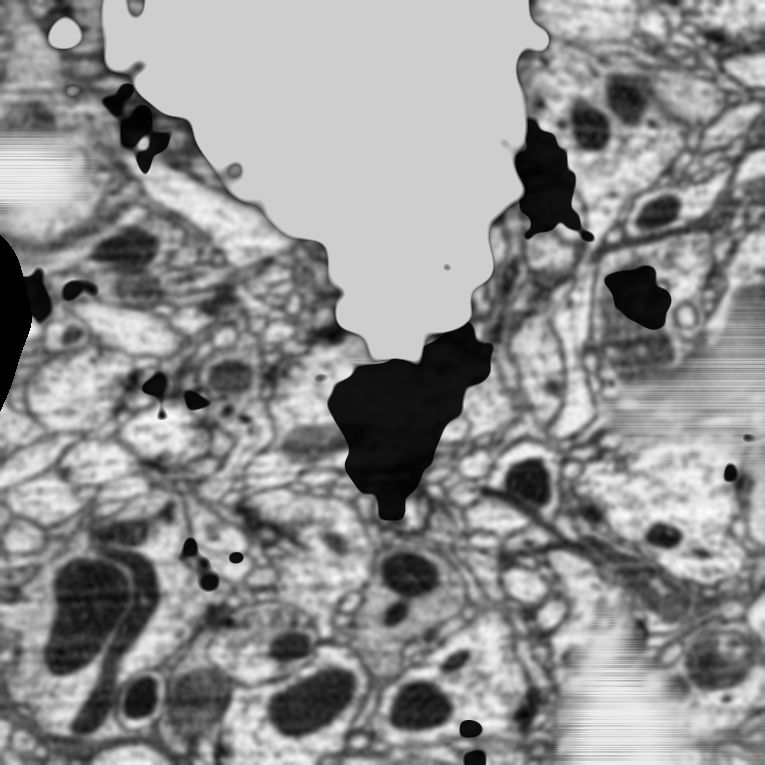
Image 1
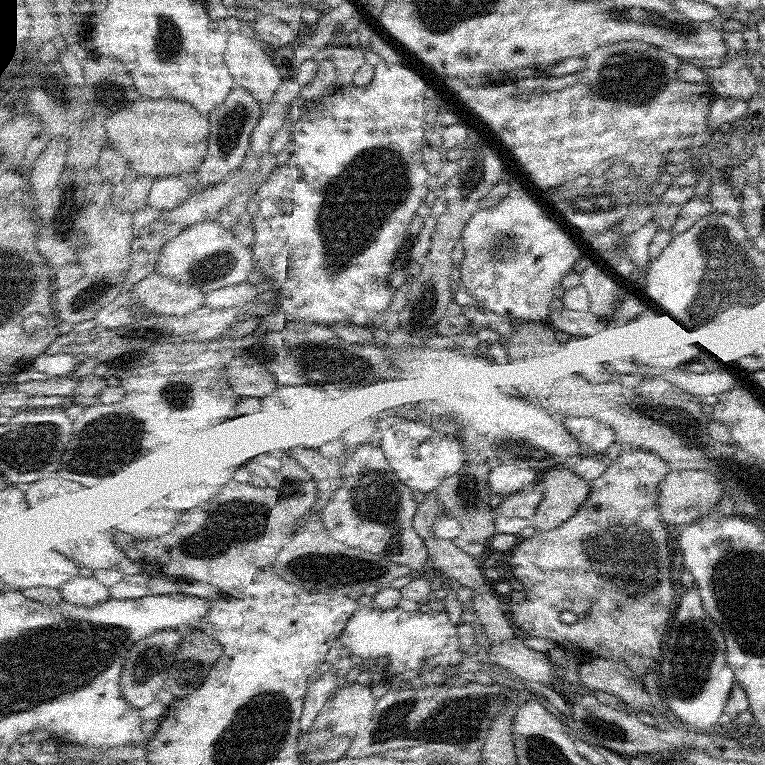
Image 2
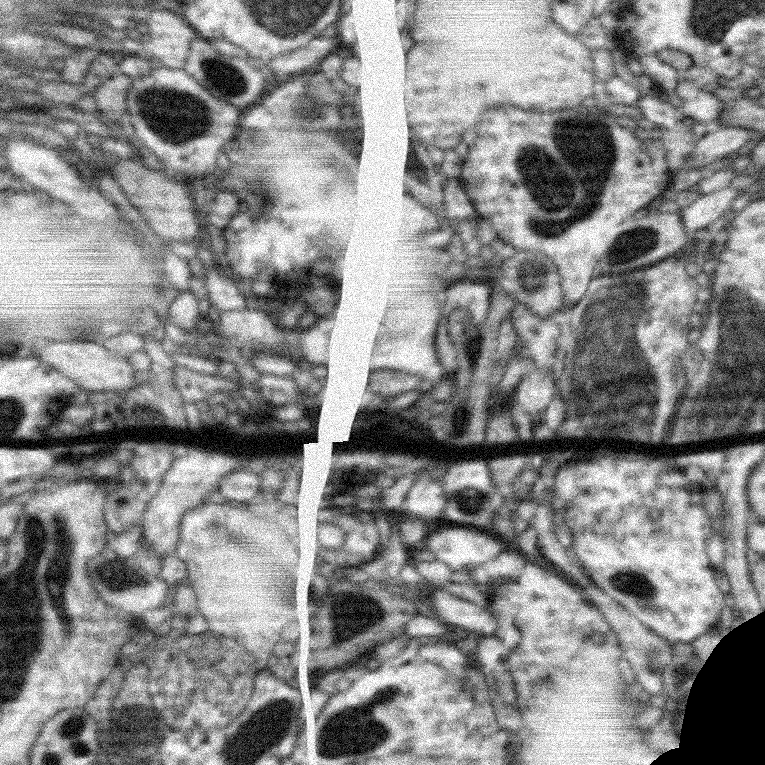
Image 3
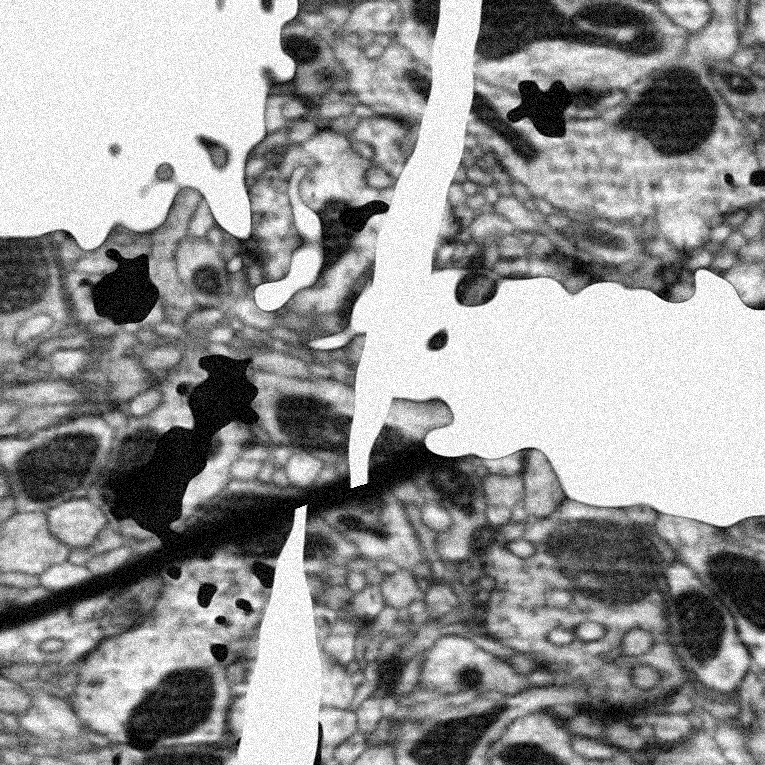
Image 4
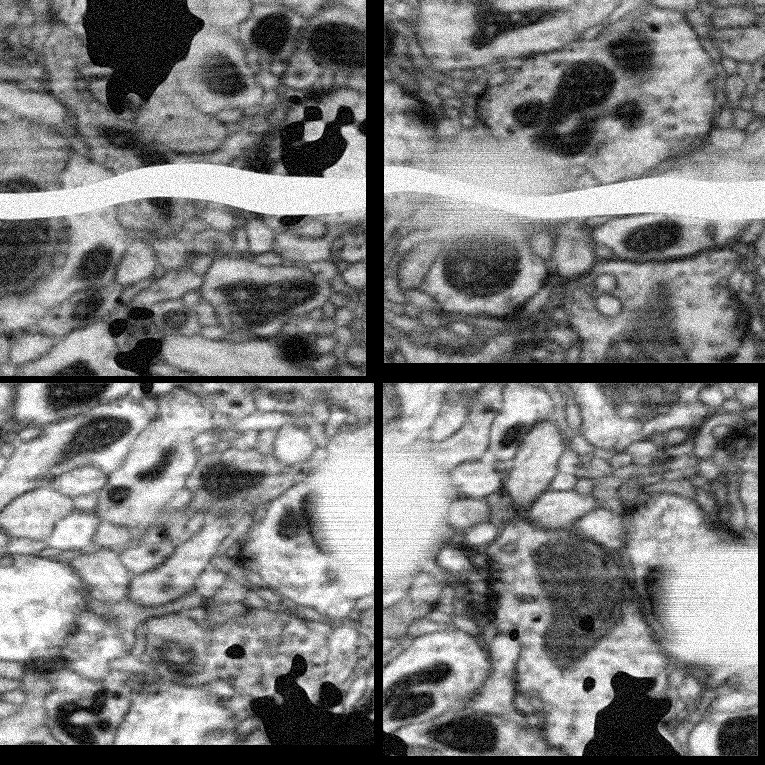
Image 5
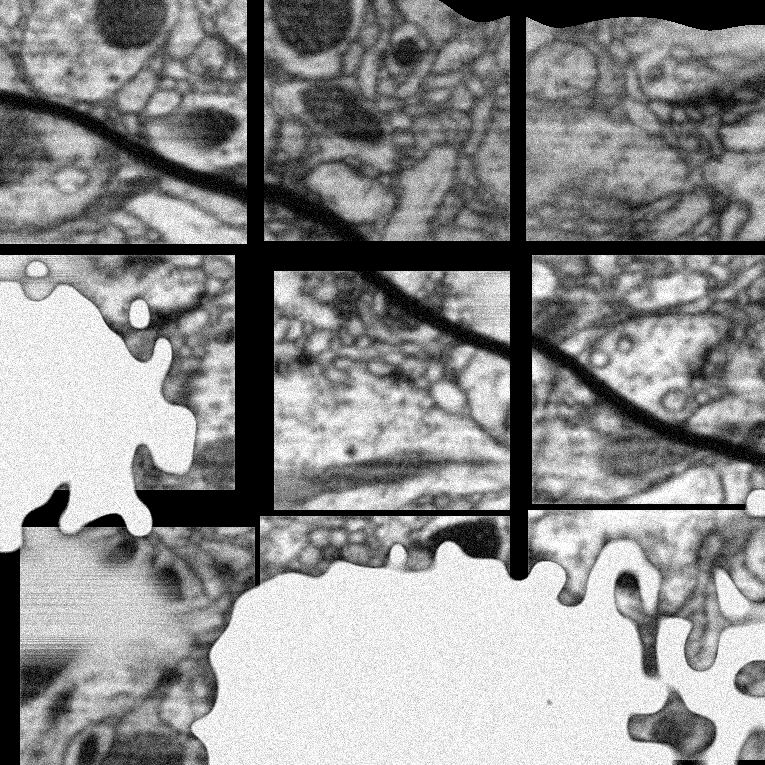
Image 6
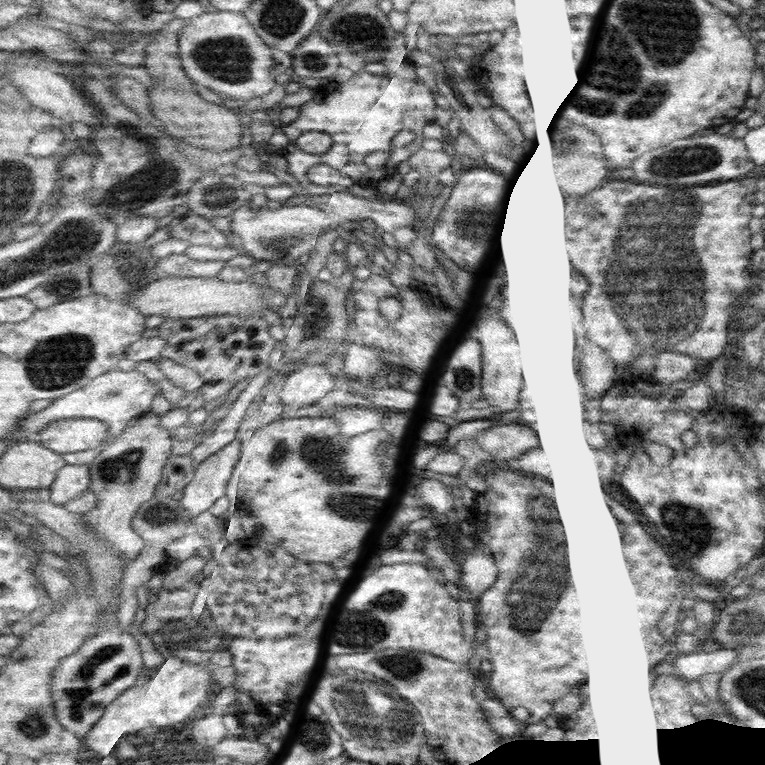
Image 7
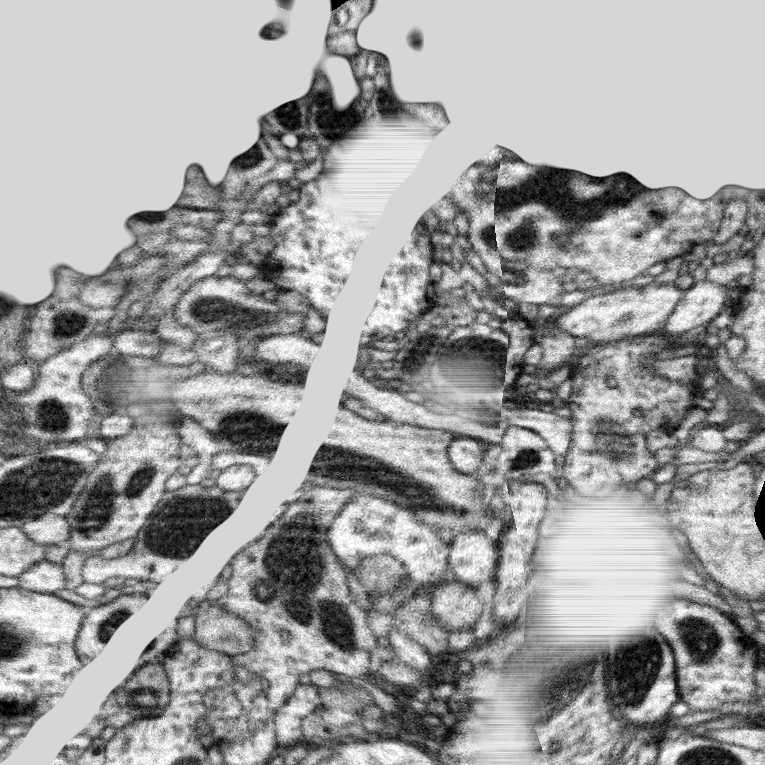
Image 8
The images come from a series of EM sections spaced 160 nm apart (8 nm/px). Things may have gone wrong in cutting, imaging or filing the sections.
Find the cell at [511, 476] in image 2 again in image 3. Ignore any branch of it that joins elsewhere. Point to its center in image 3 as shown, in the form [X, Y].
[427, 500]

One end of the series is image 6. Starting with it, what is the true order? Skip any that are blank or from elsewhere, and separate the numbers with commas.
6, 1, 3, 7, 5, 8, 4, 2

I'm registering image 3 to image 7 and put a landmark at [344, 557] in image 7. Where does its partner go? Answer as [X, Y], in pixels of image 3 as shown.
[282, 647]

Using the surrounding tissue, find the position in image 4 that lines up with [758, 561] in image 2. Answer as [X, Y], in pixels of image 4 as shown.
[741, 560]

